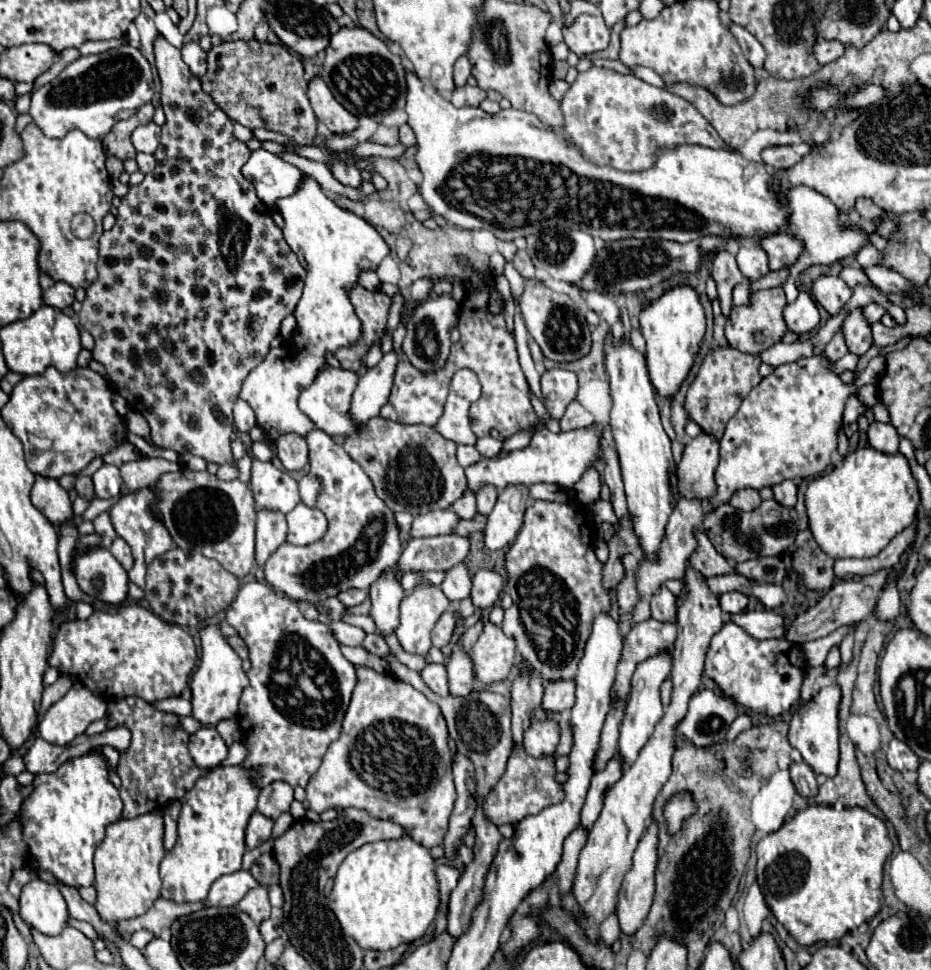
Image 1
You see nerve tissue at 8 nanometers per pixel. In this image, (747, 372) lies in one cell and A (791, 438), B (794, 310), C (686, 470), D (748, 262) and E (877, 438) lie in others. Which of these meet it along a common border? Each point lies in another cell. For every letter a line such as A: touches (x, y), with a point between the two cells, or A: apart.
A: touches (739, 408)
B: apart
C: touches (710, 435)
D: apart
E: apart

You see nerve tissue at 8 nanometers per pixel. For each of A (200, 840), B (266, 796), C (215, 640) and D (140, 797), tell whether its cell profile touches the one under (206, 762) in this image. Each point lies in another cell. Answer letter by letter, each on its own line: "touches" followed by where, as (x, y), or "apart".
A: touches (212, 767)
B: apart
C: touches (208, 727)
D: touches (191, 755)

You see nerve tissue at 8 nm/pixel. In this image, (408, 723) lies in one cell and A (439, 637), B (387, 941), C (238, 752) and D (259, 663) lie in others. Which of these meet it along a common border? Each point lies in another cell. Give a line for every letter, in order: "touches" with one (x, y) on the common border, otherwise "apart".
A: apart
B: touches (417, 841)
C: apart
D: touches (341, 727)

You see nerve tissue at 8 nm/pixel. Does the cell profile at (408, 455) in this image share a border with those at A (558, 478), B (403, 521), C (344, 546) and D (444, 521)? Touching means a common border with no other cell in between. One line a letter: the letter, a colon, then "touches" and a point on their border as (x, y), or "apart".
A: touches (466, 479)
B: touches (405, 512)
C: touches (367, 475)
D: touches (431, 510)

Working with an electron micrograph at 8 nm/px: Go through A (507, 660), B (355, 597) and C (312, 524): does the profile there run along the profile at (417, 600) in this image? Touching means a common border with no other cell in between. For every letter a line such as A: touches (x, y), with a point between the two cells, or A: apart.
A: apart
B: apart
C: apart

